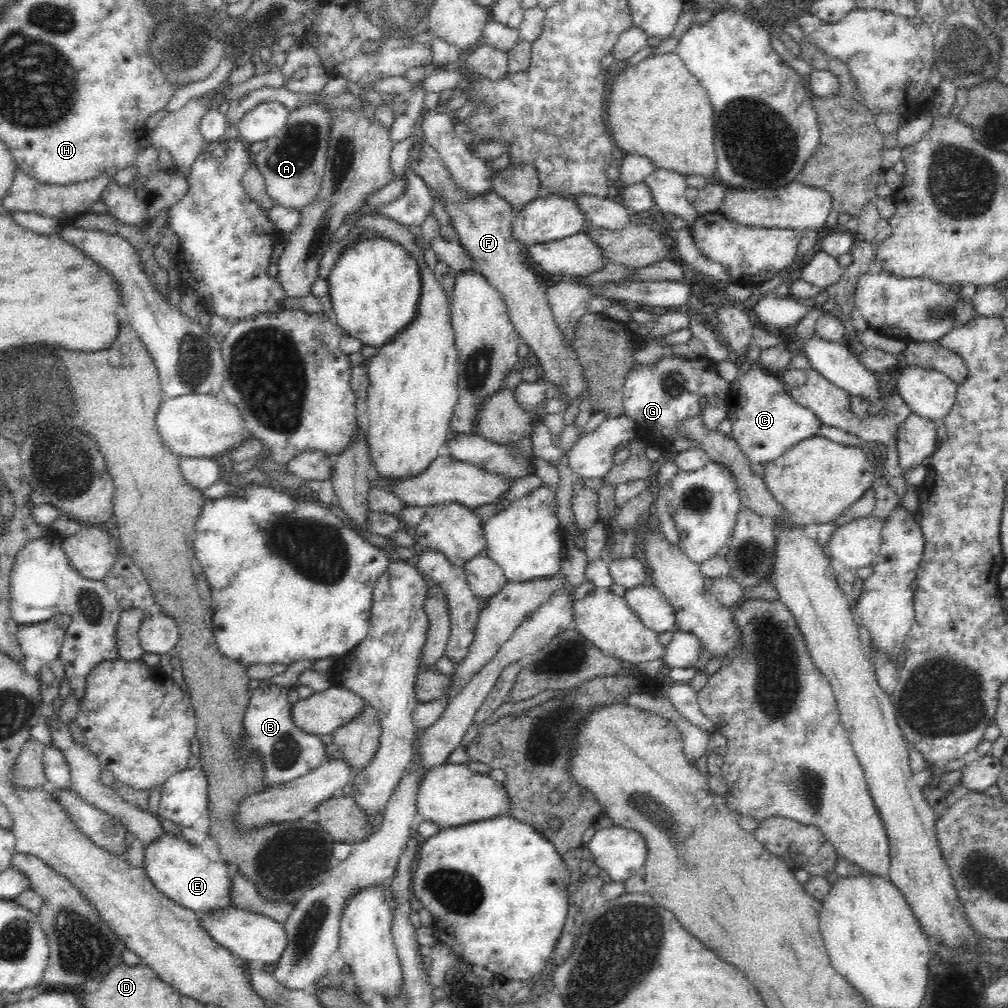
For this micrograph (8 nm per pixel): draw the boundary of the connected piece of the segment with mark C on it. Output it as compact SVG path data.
M758 364L745 366L739 377L731 382L727 398L728 419L732 421L730 436L739 444L752 464L758 463L763 467L770 460L782 456L794 444L818 434L818 427L821 425L819 419L806 406L797 404L790 397L790 393L786 393L787 390L788 387L780 379L779 374L764 371Z

